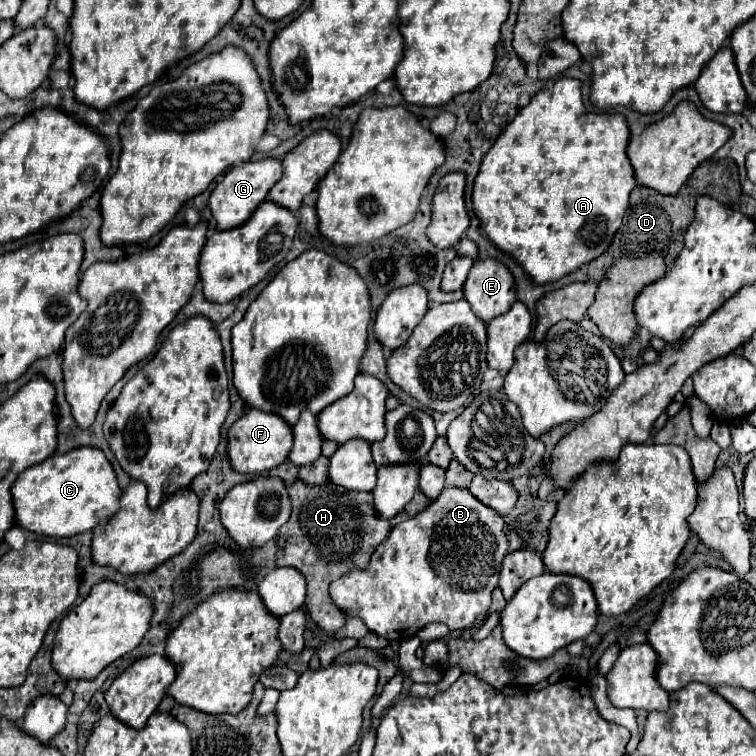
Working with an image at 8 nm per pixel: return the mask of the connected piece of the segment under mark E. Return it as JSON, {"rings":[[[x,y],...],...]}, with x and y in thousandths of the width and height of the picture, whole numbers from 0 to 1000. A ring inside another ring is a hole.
{"rings":[[[635,343],[614,374],[614,396],[624,403],[624,411],[646,427],[656,417],[669,414],[683,398],[680,366],[664,345]]]}

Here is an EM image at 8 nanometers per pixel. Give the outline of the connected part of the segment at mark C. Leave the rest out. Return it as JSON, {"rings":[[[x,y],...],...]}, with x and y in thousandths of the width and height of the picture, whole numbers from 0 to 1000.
{"rings":[[[101,591],[85,602],[69,602],[58,612],[29,623],[16,642],[21,689],[32,700],[63,710],[95,710],[122,702],[135,687],[156,676],[159,655],[153,623],[130,591]]]}

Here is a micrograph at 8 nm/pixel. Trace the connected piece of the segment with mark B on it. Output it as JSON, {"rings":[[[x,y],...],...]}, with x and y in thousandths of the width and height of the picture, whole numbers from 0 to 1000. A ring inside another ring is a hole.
{"rings":[[[590,644],[561,676],[519,697],[513,713],[495,729],[487,753],[463,755],[442,769],[437,787],[458,813],[479,819],[492,837],[513,848],[532,848],[537,840],[574,821],[593,827],[595,835],[608,835],[624,829],[632,816],[643,813],[651,782],[659,774],[664,739],[672,731],[667,687],[632,663],[619,647]]]}

